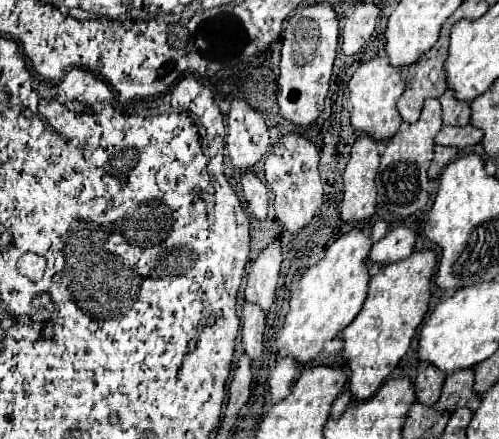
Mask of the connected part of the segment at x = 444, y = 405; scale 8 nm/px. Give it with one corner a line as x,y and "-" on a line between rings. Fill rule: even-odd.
465,369
465,371
455,371
453,375
447,377
441,399
435,403
435,409
441,411
455,411
455,407
467,405
469,409
477,411
481,405
481,395
473,391
475,387
475,371

